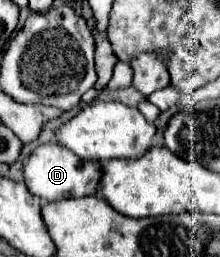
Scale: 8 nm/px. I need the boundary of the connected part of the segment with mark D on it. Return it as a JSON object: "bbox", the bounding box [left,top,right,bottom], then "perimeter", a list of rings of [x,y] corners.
{"bbox":[25,143,99,201],"perimeter":[[[43,143],[33,149],[29,155],[25,167],[25,185],[33,195],[39,195],[43,201],[57,201],[65,197],[83,197],[93,195],[97,181],[99,181],[99,165],[91,163],[87,159],[79,159],[75,153],[67,151],[65,147],[59,147],[57,143]]]}

